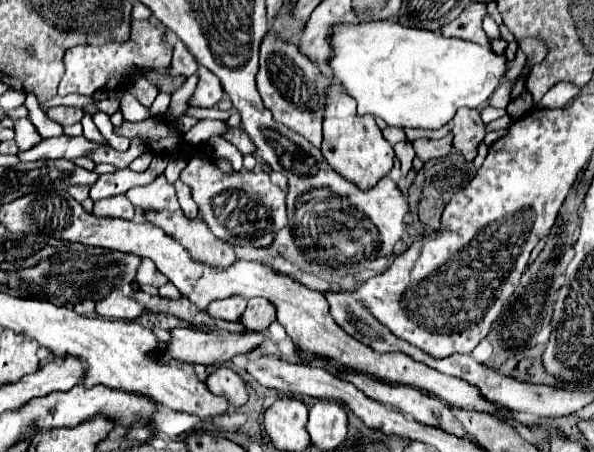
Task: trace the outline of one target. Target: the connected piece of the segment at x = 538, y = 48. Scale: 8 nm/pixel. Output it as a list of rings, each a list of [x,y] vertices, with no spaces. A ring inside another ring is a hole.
[[[527,38],[527,40],[521,40],[519,42],[519,48],[525,52],[525,56],[527,56],[527,62],[525,62],[525,66],[523,66],[523,70],[521,70],[520,77],[525,78],[525,74],[529,72],[529,66],[535,66],[535,64],[539,64],[543,58],[545,58],[545,54],[547,54],[547,46],[543,44],[543,42],[539,42],[539,40],[531,40],[531,38]]]

